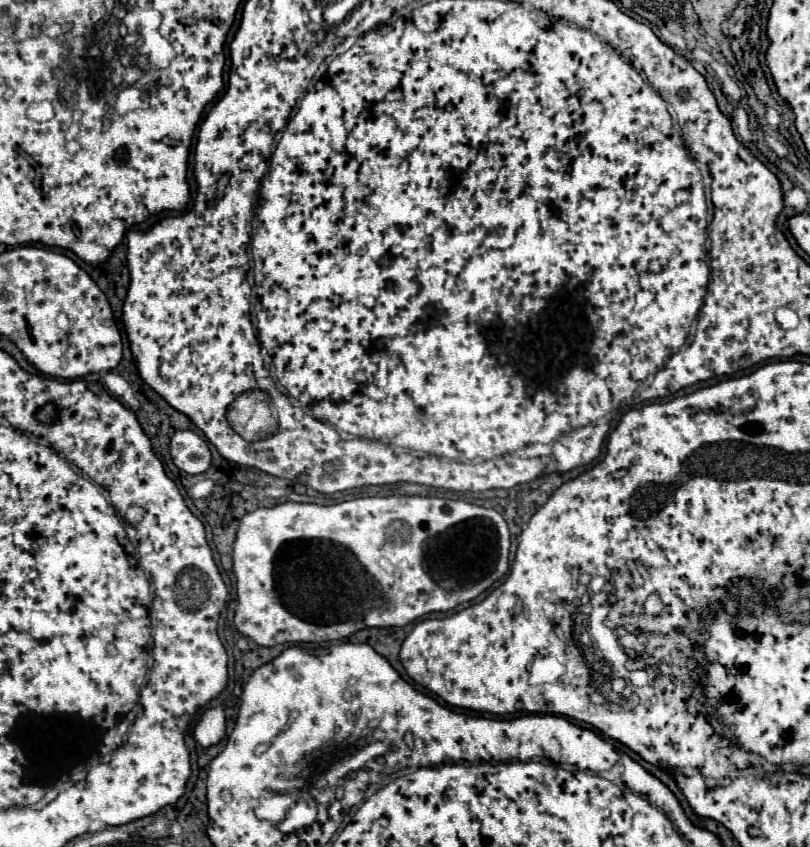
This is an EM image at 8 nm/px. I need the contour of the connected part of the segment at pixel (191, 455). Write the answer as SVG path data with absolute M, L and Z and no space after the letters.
M188 431L188 437L172 437L170 453L176 467L192 475L204 473L212 461L206 441L194 431Z

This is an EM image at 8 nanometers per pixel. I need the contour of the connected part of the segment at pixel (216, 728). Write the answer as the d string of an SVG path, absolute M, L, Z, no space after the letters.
M220 707L208 709L194 729L194 739L198 741L200 747L210 747L224 737L224 729L226 729L224 711Z

